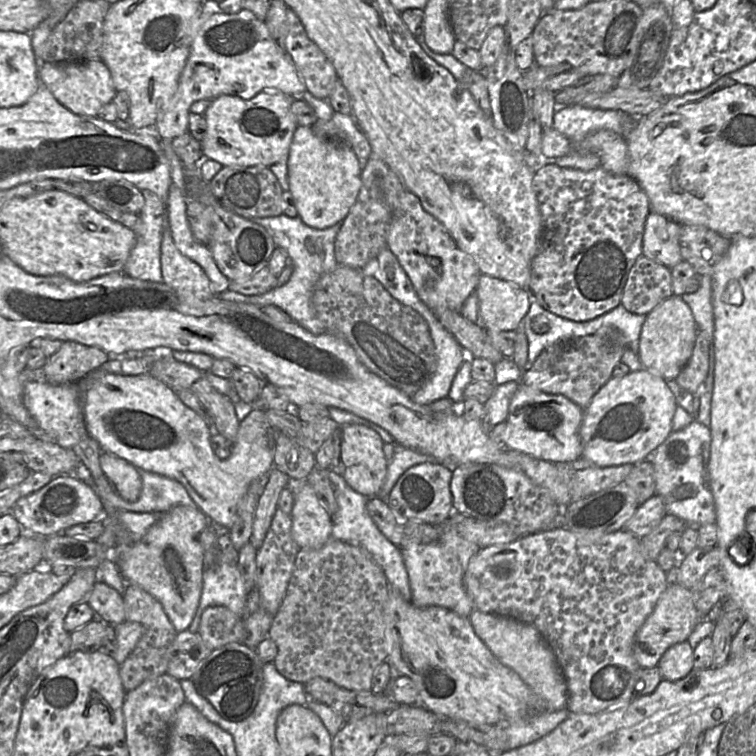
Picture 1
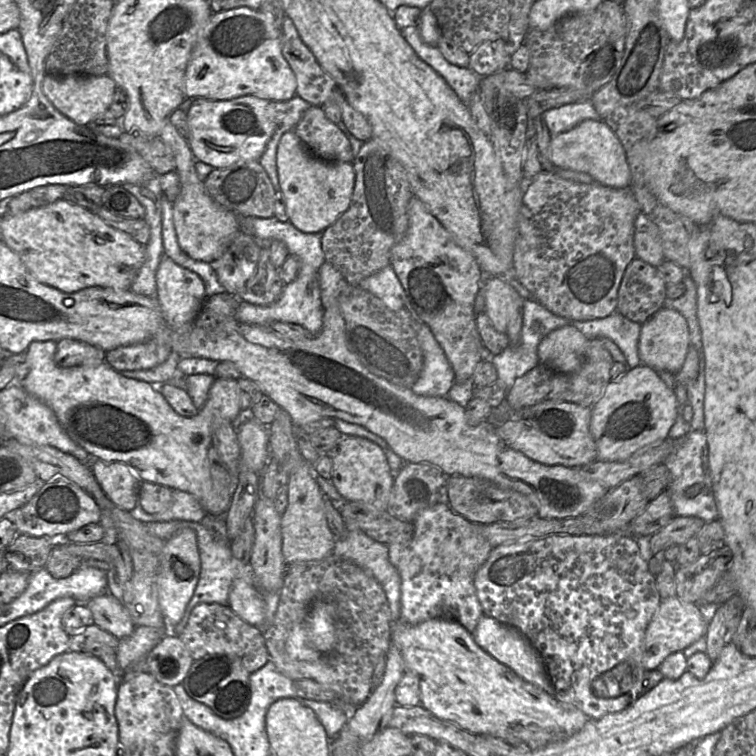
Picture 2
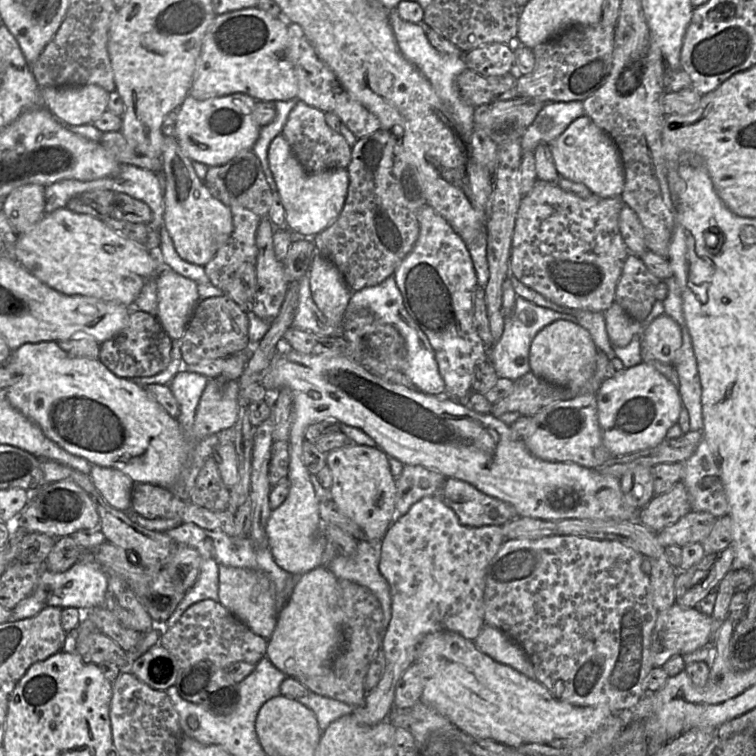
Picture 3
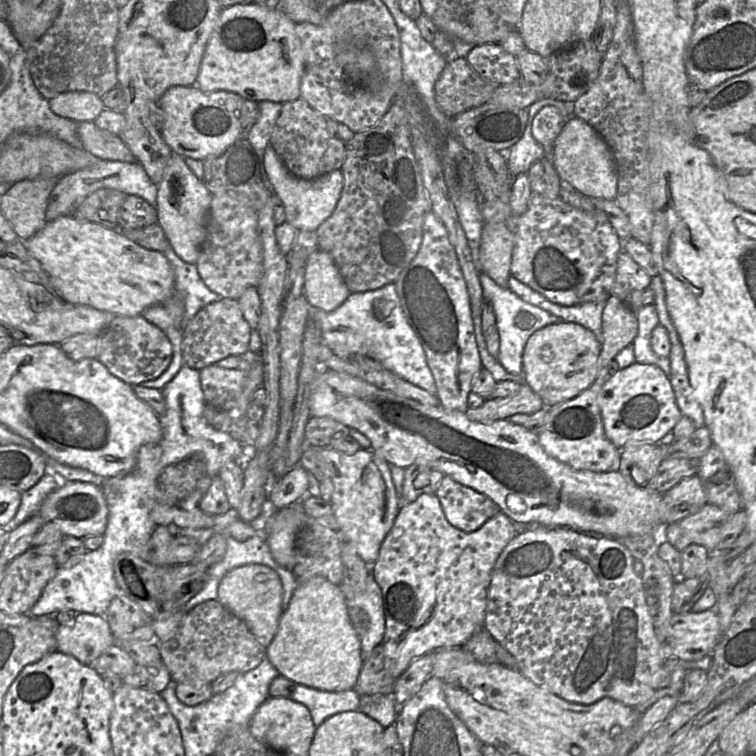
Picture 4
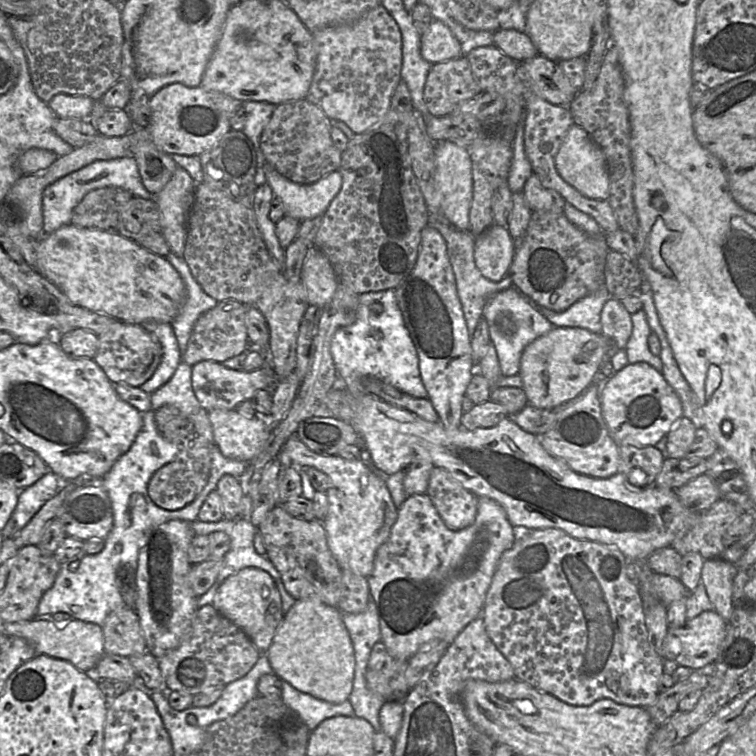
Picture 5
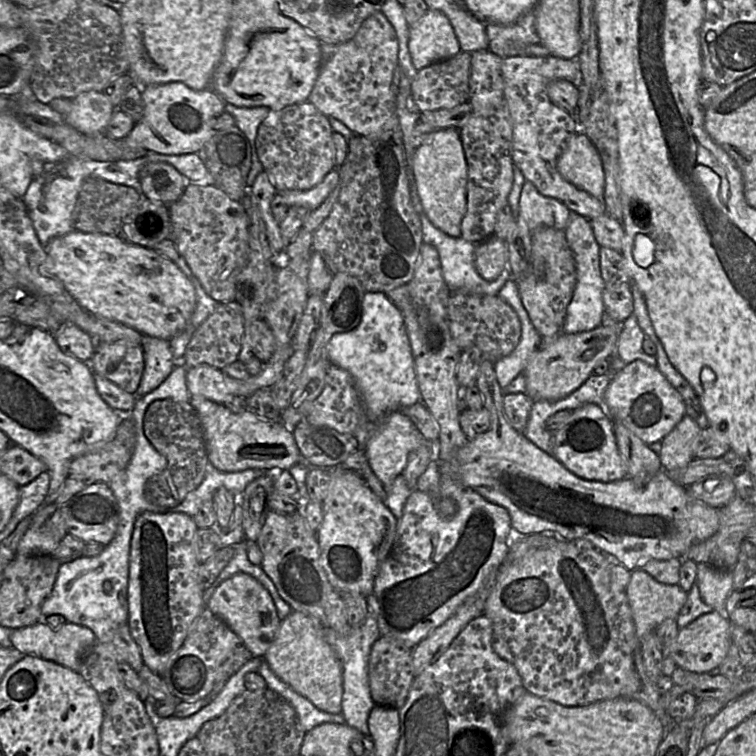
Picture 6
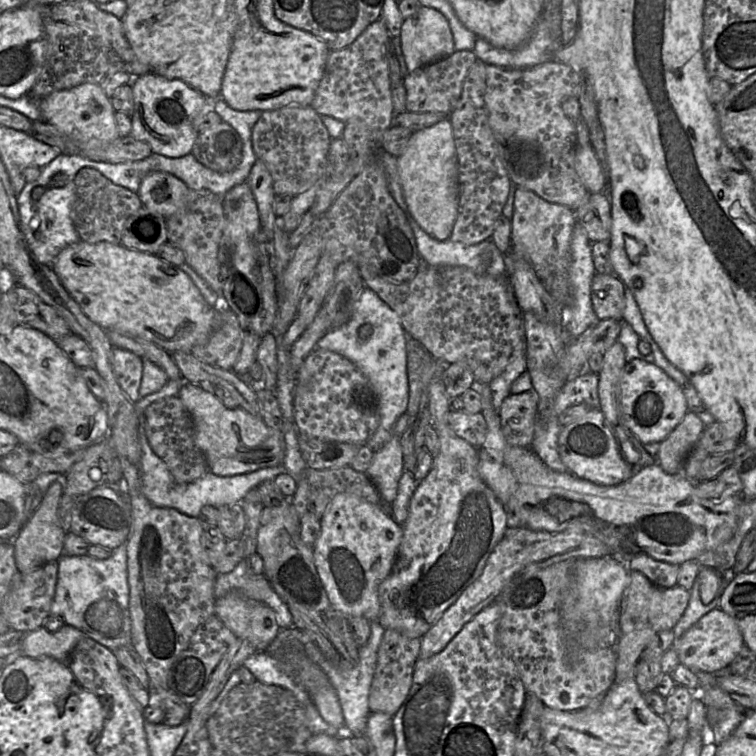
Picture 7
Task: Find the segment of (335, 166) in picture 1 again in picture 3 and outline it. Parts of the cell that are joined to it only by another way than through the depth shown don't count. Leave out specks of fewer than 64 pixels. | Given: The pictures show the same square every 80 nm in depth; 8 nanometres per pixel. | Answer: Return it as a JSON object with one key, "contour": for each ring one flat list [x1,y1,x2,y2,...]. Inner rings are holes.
{"contour":[[282,135,275,137,268,147,267,158,277,191,285,210,285,225,303,236,315,236,330,226,343,209,349,185,346,168,308,174,291,151]]}

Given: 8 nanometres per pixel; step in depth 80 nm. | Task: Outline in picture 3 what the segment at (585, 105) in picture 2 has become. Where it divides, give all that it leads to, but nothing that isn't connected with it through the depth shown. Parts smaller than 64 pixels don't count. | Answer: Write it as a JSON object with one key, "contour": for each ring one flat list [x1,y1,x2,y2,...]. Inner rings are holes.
{"contour":[[582,101,546,103,538,113,533,124,528,126,521,139,520,144,523,153,535,151,536,147,540,144,550,144,561,135,575,119,581,116,585,116]]}

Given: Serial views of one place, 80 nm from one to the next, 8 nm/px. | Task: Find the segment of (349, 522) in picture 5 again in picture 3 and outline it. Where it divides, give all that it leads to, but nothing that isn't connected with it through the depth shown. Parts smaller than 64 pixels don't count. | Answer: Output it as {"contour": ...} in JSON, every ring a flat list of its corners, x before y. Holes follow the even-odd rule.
{"contour":[[353,443,327,453,326,465,332,474,331,500,362,529,365,541,380,543,396,518,395,478,387,454,379,447]]}

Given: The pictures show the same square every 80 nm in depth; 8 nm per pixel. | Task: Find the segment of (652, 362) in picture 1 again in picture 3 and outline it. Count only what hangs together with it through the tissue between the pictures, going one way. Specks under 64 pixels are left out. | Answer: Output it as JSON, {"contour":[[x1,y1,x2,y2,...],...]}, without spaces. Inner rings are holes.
{"contour":[[664,313,643,328,641,349,643,362,657,360,673,365,681,345,681,327]]}

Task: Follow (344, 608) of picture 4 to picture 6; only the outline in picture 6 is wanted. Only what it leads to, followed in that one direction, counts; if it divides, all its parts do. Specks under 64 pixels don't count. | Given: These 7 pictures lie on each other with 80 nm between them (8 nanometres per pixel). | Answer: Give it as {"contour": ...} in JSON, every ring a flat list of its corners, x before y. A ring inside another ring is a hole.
{"contour":[[291,610,290,614,281,620,275,639,263,659,281,680,318,709,332,714,341,713,342,665,314,618]]}

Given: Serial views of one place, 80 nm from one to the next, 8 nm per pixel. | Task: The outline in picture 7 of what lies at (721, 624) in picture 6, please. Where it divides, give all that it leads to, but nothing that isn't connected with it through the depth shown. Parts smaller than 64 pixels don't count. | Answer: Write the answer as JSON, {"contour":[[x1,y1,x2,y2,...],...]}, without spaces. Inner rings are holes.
{"contour":[[716,608,703,615,683,635,676,638,671,648,677,653,680,664,692,671,713,673,730,665,744,645,741,631,732,617]]}

